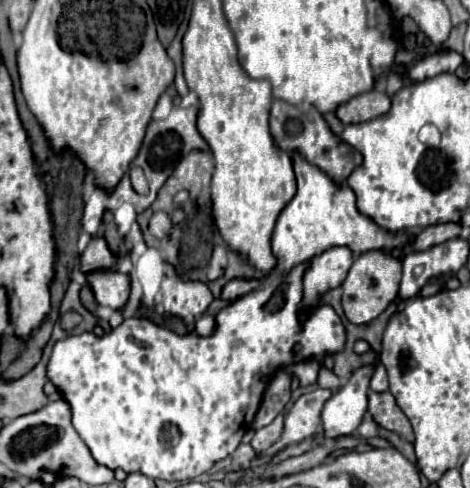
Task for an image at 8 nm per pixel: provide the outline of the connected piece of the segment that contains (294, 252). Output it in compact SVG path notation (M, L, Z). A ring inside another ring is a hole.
M293 153L293 169L297 177L297 193L295 197L285 205L281 211L273 237L271 237L271 247L277 265L263 277L263 279L233 279L229 281L221 297L227 301L233 301L257 287L263 287L267 277L281 275L289 271L293 265L303 263L313 259L315 255L321 255L323 251L331 247L351 247L355 255L367 253L373 249L391 249L397 245L403 245L405 233L387 233L381 227L377 227L369 217L361 215L355 207L355 193L351 191L349 185L337 185L331 177L327 177L323 171L319 171L315 165L307 163L303 155Z

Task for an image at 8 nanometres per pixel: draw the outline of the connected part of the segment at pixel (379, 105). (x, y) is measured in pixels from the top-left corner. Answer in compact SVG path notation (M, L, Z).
M373 89L373 91L367 91L347 103L343 103L335 111L335 115L339 117L339 121L343 125L363 123L363 121L369 121L369 119L375 119L375 117L387 113L389 107L391 107L391 99L383 91Z

